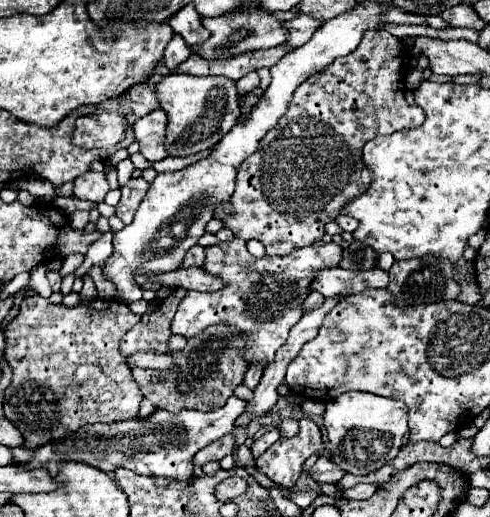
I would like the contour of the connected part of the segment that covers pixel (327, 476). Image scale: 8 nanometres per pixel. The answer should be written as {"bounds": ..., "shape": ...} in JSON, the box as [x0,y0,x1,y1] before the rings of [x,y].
{"bounds":[311,457,345,483],"shape":[[[319,457],[311,469],[311,477],[317,483],[337,483],[337,481],[341,481],[343,475],[345,473],[341,471],[341,467],[329,457]]]}

